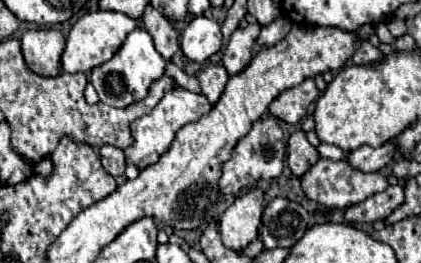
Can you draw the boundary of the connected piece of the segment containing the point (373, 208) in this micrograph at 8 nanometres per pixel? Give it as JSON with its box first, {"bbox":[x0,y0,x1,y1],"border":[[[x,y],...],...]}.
{"bbox":[343,186,405,222],"border":[[[387,186],[387,190],[373,194],[367,202],[359,206],[351,206],[351,210],[343,210],[349,222],[377,222],[385,220],[393,210],[397,210],[405,202],[403,186]]]}

